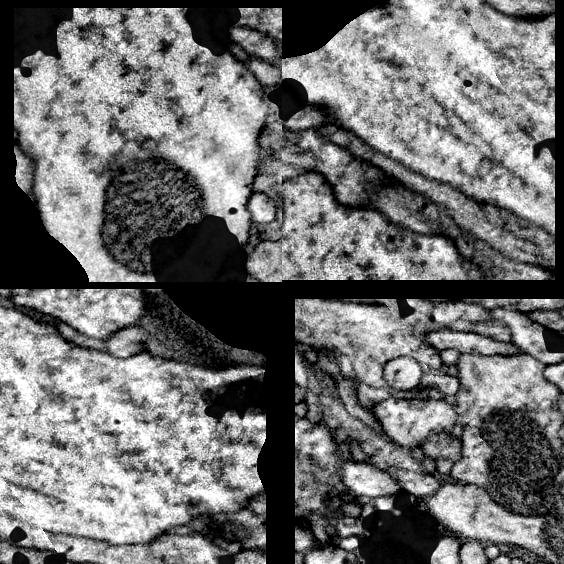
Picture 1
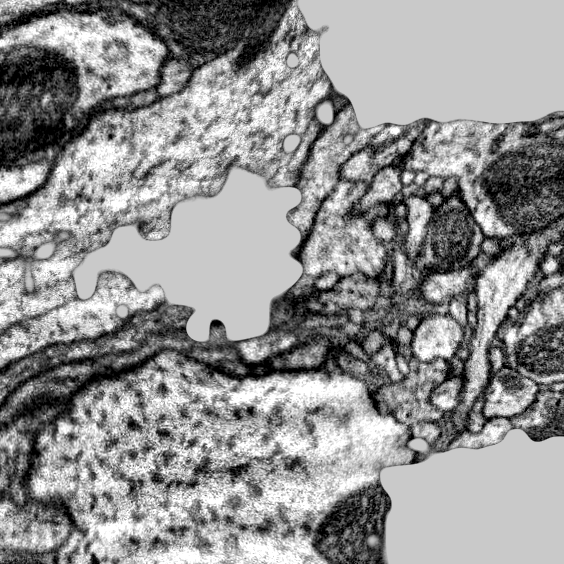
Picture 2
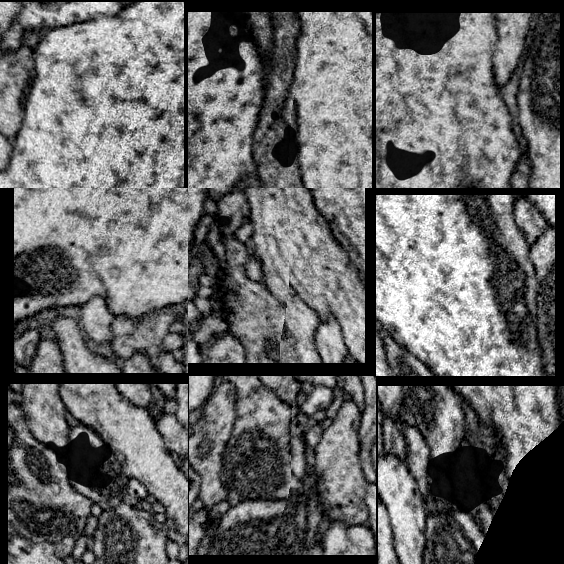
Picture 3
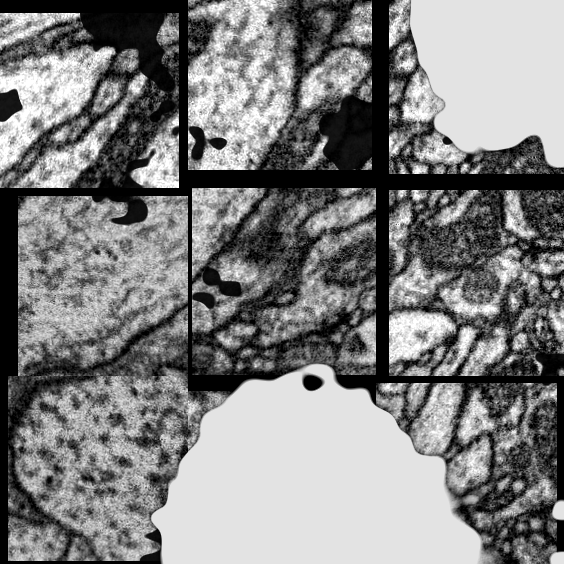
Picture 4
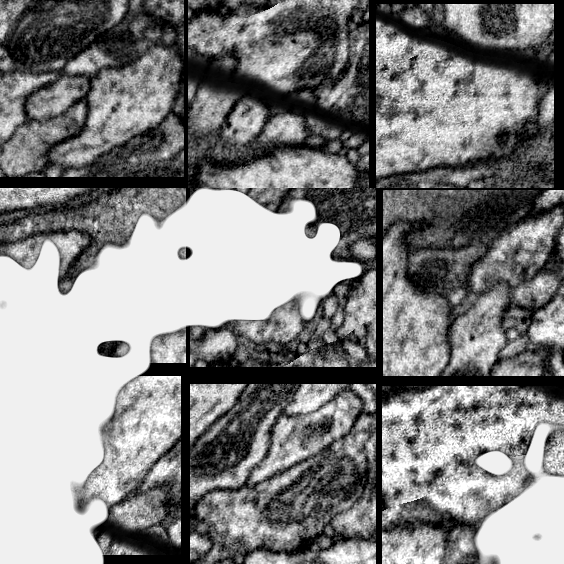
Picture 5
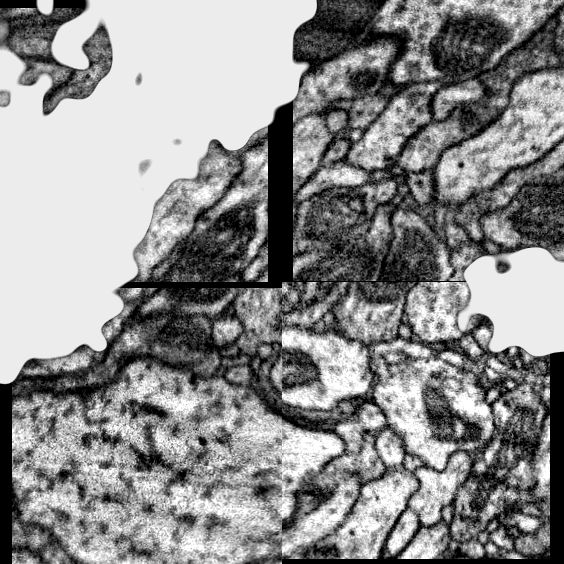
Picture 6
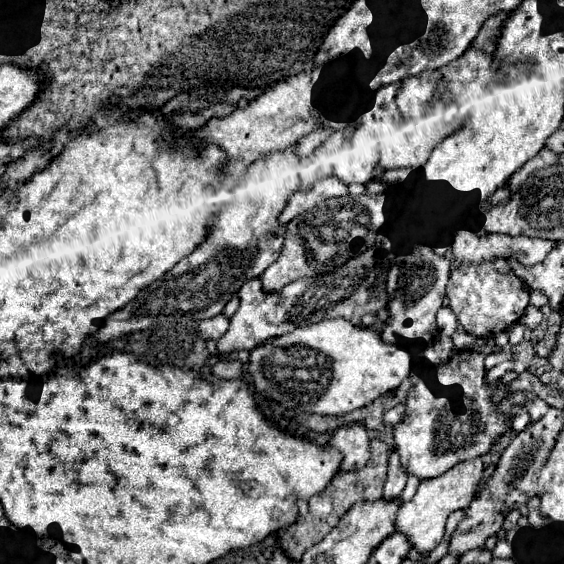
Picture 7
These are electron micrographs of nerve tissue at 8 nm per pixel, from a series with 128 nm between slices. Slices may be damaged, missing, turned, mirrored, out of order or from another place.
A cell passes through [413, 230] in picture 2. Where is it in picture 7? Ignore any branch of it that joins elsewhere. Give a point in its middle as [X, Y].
[355, 164]

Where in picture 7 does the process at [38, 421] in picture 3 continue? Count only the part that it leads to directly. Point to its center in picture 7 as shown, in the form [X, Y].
[423, 519]

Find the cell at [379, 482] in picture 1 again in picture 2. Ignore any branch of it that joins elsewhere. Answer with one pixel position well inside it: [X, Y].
[443, 337]

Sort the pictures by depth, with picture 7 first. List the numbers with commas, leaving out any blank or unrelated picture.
7, 6, 5, 4, 3, 2, 1

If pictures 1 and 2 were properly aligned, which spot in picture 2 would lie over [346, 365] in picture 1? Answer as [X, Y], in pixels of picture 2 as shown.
[357, 276]

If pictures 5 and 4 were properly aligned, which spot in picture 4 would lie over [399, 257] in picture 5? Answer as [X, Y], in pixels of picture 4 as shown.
[213, 36]

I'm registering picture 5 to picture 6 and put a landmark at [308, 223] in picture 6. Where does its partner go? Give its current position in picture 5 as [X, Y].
[280, 447]

